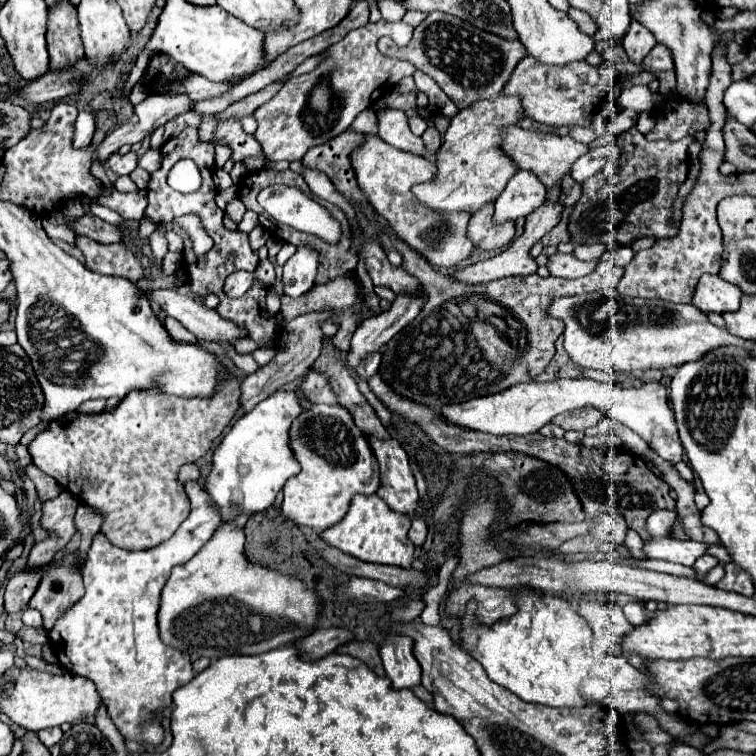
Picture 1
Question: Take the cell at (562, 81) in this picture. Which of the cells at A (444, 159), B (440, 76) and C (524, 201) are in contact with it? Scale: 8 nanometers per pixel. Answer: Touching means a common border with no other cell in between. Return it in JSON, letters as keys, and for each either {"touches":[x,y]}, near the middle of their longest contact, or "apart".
{"A":{"touches":[520,99]},"B":{"touches":[512,72]},"C":"apart"}

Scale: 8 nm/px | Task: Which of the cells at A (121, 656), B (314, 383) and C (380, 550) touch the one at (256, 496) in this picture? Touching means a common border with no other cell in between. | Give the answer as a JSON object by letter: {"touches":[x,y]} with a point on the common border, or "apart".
{"A":{"touches":[214,502]},"B":{"touches":[302,396]},"C":"apart"}

